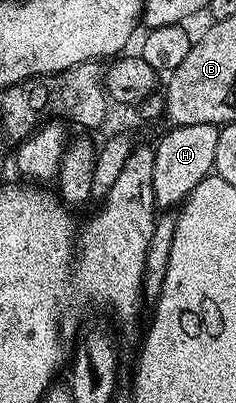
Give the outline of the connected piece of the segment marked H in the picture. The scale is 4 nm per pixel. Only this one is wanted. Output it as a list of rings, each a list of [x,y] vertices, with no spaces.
[[[190,124],[177,126],[169,131],[154,146],[154,200],[160,208],[179,207],[192,190],[198,188],[213,173],[218,156],[220,127]]]

